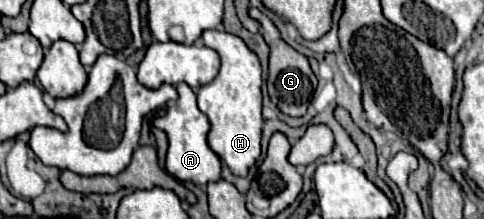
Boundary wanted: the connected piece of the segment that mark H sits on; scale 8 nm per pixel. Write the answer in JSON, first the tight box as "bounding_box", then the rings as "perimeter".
{"bounding_box":[197,29,263,175],"perimeter":[[[209,29],[203,31],[201,41],[215,49],[221,57],[221,69],[219,75],[203,85],[197,93],[199,109],[209,117],[211,131],[209,131],[209,147],[219,155],[221,161],[229,165],[229,169],[235,175],[247,175],[249,167],[255,165],[255,161],[261,155],[261,137],[263,129],[263,117],[261,117],[261,63],[257,55],[245,45],[243,39],[237,35],[231,35],[227,31]]]}

